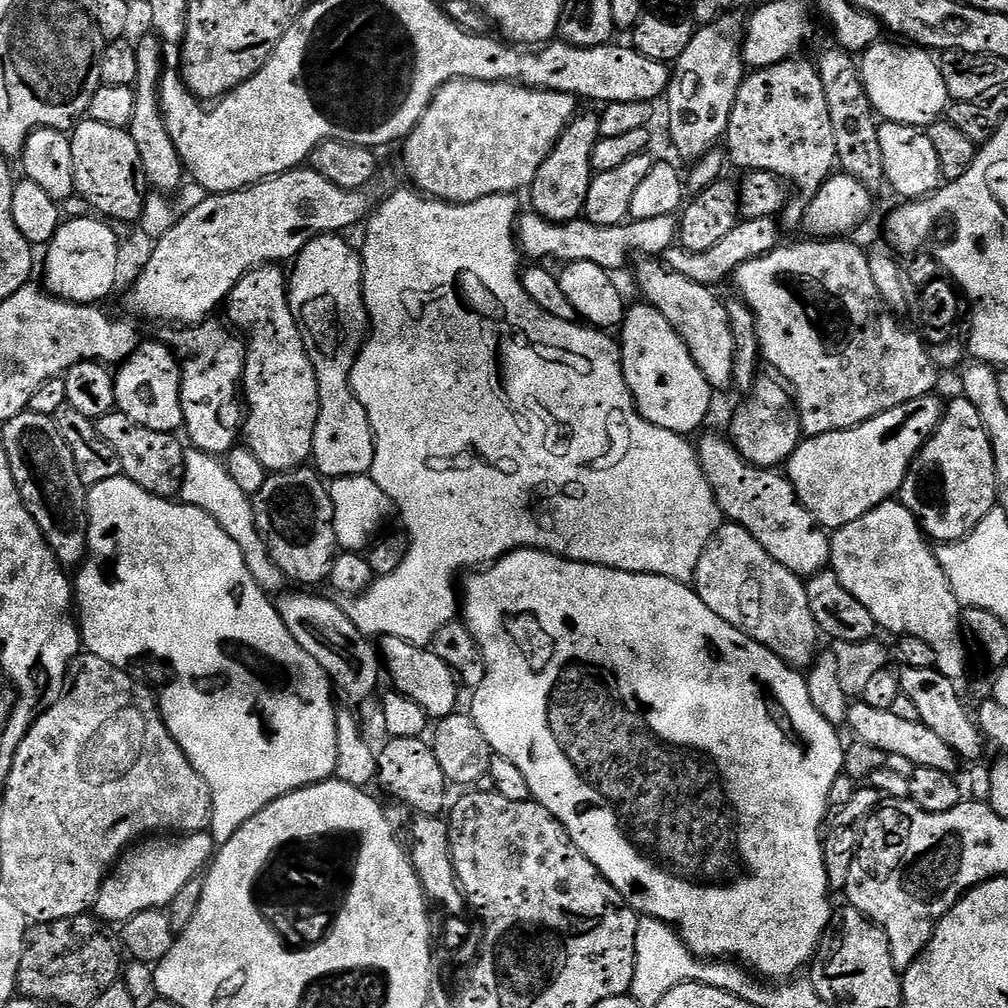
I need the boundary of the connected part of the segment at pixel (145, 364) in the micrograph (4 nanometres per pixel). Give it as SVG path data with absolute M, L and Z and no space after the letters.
M167 343L137 344L127 360L115 369L116 408L124 412L138 426L146 426L149 430L162 430L173 434L181 431L184 423L182 414L182 398L180 397L180 377L182 364L177 353Z

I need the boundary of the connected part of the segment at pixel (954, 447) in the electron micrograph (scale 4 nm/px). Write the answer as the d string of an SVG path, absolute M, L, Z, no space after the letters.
M963 394L957 395L957 400L947 401L944 417L936 427L935 434L925 442L920 453L912 460L910 470L900 487L898 499L914 514L914 518L924 529L924 535L936 542L951 542L970 535L978 522L982 522L982 518L986 518L986 514L997 507L994 450L990 446L986 426L982 426L982 414L978 414L978 406L973 406Z

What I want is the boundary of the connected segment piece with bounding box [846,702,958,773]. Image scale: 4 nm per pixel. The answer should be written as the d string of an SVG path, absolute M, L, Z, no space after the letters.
M856 702L849 707L847 727L852 727L852 732L857 741L869 743L870 746L877 747L884 751L888 757L899 754L902 758L907 758L909 762L914 762L918 768L929 768L930 770L942 770L943 772L955 773L957 771L958 757L956 752L920 722L910 722L907 718L898 718L891 708L878 710L875 706L870 706L863 702Z

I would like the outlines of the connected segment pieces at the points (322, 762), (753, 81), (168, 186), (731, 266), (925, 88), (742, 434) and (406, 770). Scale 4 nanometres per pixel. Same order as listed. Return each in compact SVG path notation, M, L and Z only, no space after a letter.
M122 474L87 489L86 511L88 551L79 565L80 573L74 576L74 608L78 613L83 647L91 655L110 662L116 668L134 670L137 677L143 678L154 689L164 724L186 754L190 766L194 766L194 770L202 774L206 786L210 786L210 835L213 841L217 845L225 844L247 820L254 818L254 814L258 814L266 806L270 806L270 802L282 798L287 792L333 779L338 762L338 711L336 712L336 700L332 697L332 679L328 677L326 670L322 670L322 666L318 666L318 662L314 662L314 658L310 658L310 654L306 654L306 650L302 650L302 646L298 646L294 634L286 630L286 622L282 622L280 611L270 599L269 593L260 588L258 582L254 582L254 574L250 574L238 542L234 542L234 538L230 538L230 534L226 534L226 530L222 530L222 526L218 526L218 522L214 522L214 518L210 518L206 510L198 510L198 506L150 494Z
M793 58L783 60L769 68L752 70L747 73L738 90L734 110L730 114L726 133L726 156L740 167L740 170L766 170L787 182L800 197L789 199L788 207L782 213L785 229L799 229L804 222L804 210L818 194L820 187L833 175L837 167L834 146L834 125L830 123L830 106L826 106L826 90L822 90L820 71L811 59Z
M147 35L136 44L138 78L134 85L134 118L130 118L126 131L130 138L134 138L134 146L138 146L138 158L142 158L142 170L147 187L157 192L175 194L179 192L181 184L185 183L186 169L166 130L164 115L160 110L160 77L166 68L164 56L160 53L162 44L155 35Z
M775 217L743 219L736 224L734 230L726 234L718 245L712 246L710 250L702 252L688 252L679 245L673 245L664 251L661 255L661 261L673 272L682 272L686 276L691 276L693 280L698 281L708 287L717 287L724 278L728 279L735 273L740 265L744 265L754 258L764 256L779 247L780 226Z
M879 40L861 55L864 89L871 99L872 107L884 120L926 128L941 119L951 96L946 90L939 61L927 49L900 44Z
M757 375L752 391L747 393L745 400L748 401L733 414L726 436L746 462L759 468L776 470L787 465L794 450L800 445L800 412L791 391L775 375L764 375Z
M392 738L389 744L379 749L376 757L378 769L378 784L392 795L391 799L397 804L405 804L415 812L427 816L440 816L444 808L444 788L446 781L442 774L442 766L438 766L438 758L434 754L431 743L427 739Z

